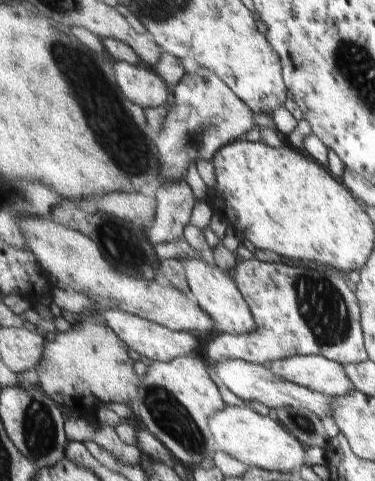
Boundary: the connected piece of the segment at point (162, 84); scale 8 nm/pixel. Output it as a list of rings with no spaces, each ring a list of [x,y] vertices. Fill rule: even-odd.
[[[114,60],[114,71],[122,93],[128,99],[144,109],[168,107],[168,92],[173,94],[173,90],[168,89],[166,81],[152,67]]]

